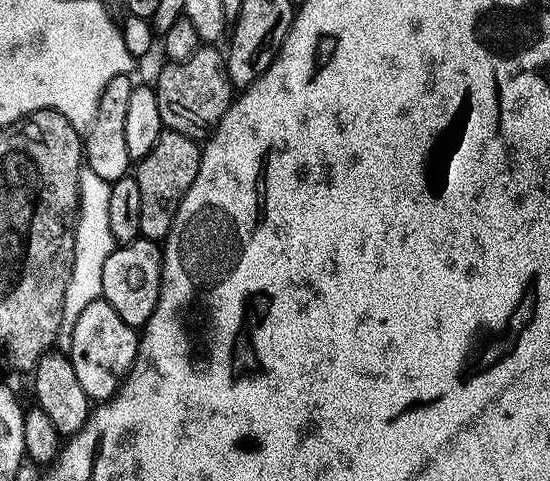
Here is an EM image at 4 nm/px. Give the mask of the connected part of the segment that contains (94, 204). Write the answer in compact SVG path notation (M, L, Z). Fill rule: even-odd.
M86 165L79 171L79 217L75 224L73 272L69 277L62 303L61 327L59 328L56 348L60 352L70 352L72 333L77 318L89 303L102 296L103 266L114 250L112 231L109 228L109 191L110 182L96 175Z

